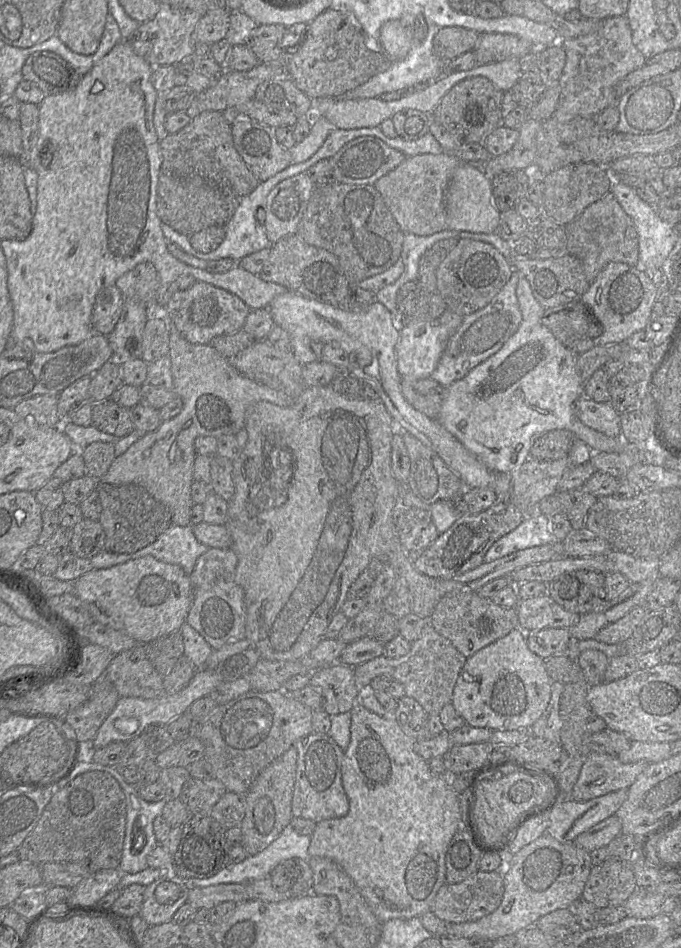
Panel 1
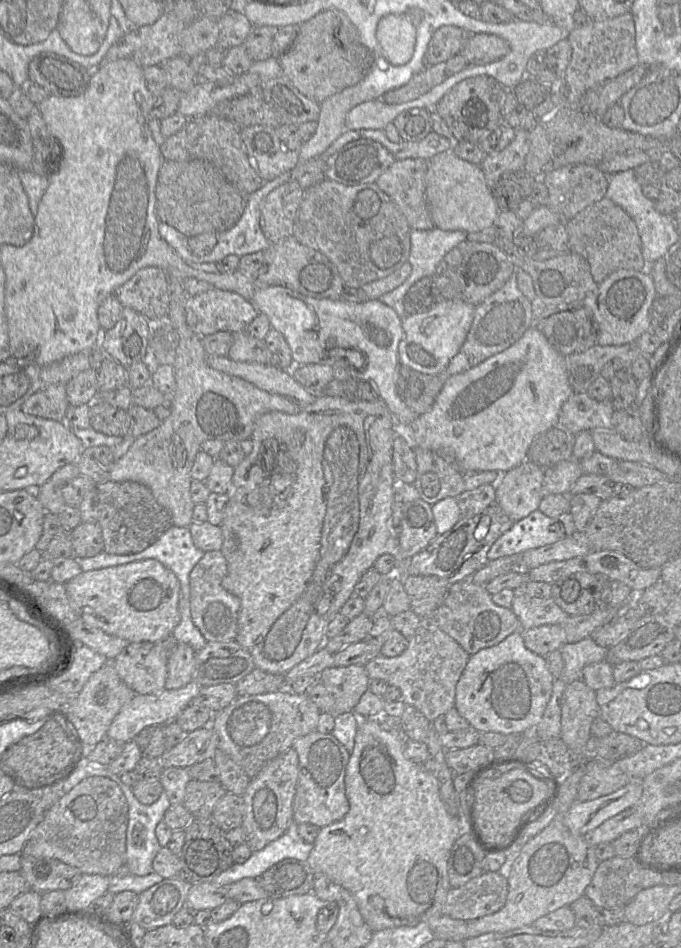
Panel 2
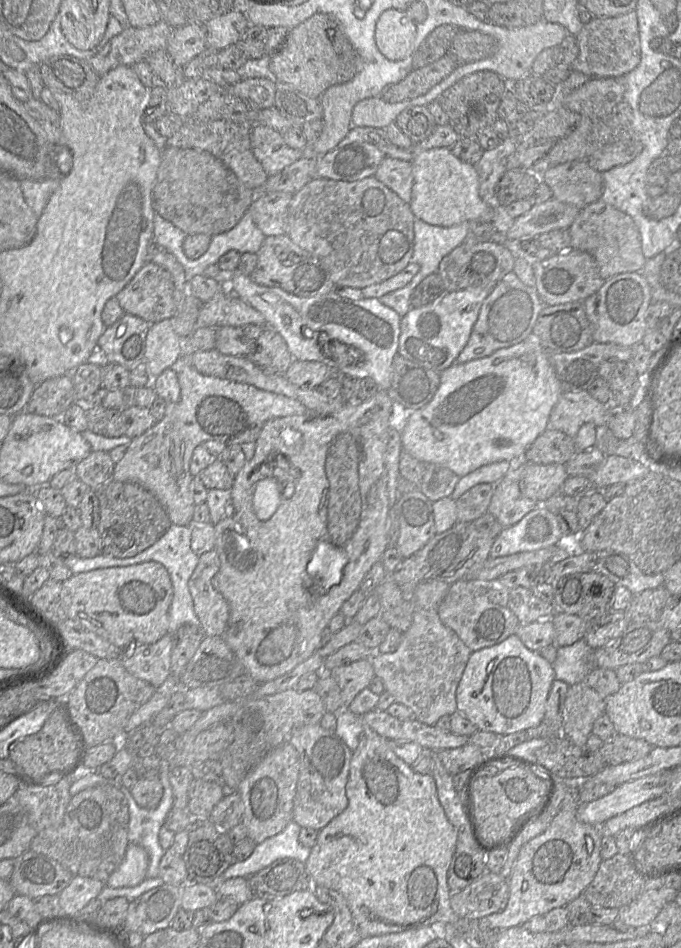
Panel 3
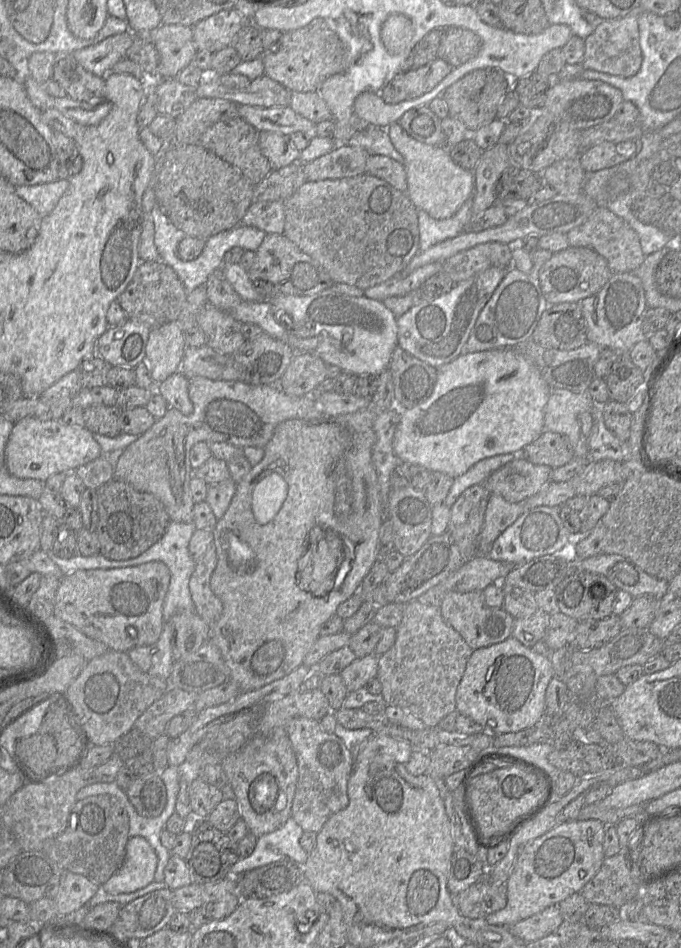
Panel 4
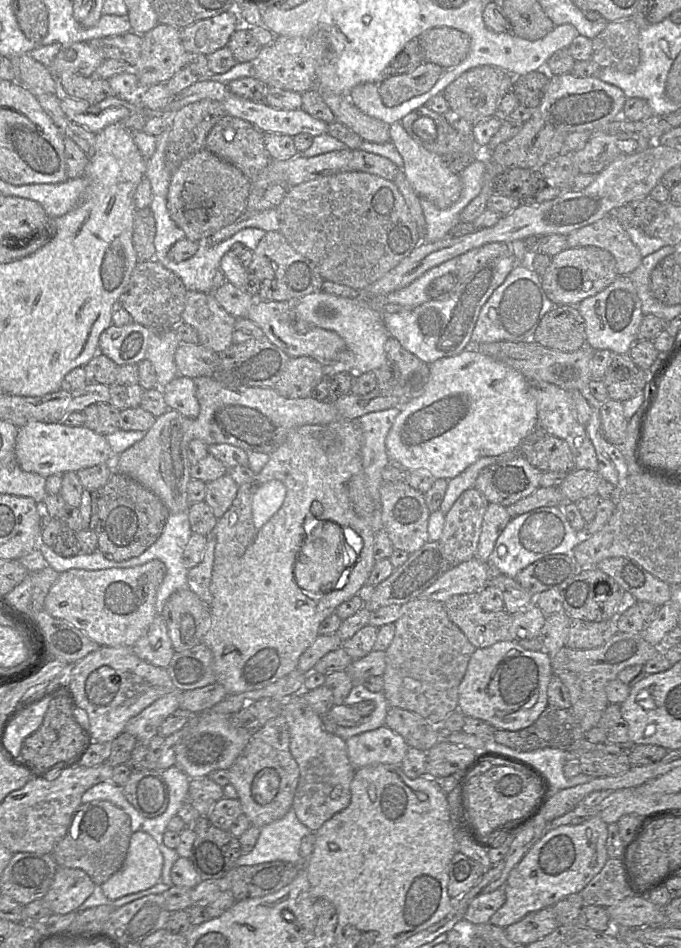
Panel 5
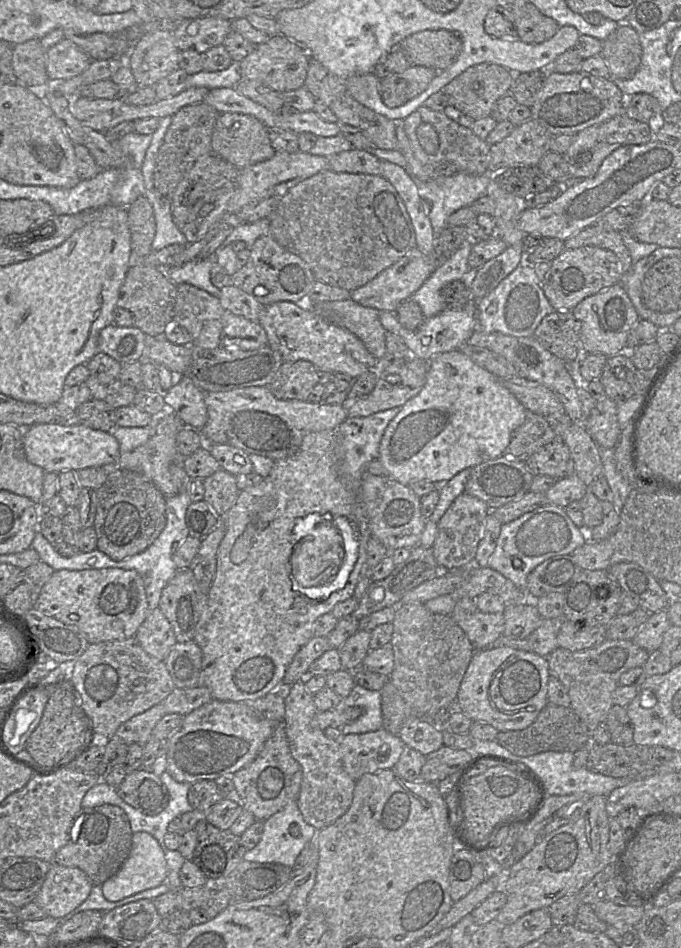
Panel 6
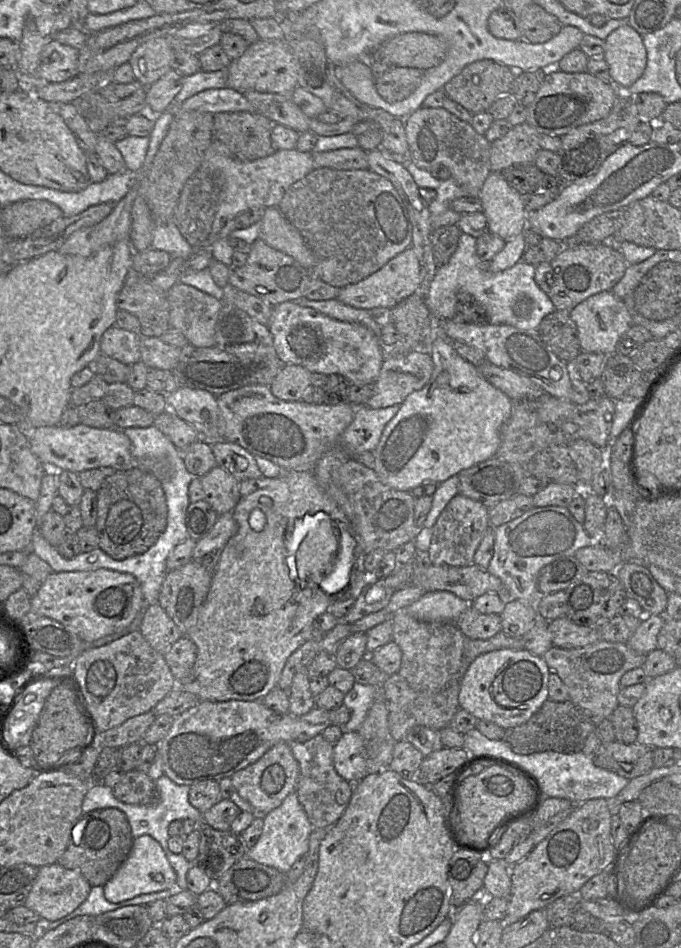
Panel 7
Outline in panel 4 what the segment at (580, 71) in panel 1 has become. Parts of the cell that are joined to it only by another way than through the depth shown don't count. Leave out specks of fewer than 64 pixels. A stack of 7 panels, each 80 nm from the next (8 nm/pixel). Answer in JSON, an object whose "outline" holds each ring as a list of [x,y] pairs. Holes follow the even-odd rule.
{"outline":[[[638,5],[621,18],[602,19],[594,31],[584,39],[585,52],[581,62],[584,69],[592,69],[622,77],[635,75],[642,64],[638,25],[638,16],[641,12]]]}

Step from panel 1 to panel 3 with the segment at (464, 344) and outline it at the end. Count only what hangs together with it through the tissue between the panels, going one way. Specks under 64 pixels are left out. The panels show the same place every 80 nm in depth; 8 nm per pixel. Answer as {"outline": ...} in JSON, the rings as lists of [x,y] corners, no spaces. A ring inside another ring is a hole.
{"outline":[[[510,272],[502,278],[483,301],[469,340],[456,362],[465,363],[484,358],[498,349],[523,341],[532,333],[543,307],[544,304],[536,288],[525,285],[514,272]]]}

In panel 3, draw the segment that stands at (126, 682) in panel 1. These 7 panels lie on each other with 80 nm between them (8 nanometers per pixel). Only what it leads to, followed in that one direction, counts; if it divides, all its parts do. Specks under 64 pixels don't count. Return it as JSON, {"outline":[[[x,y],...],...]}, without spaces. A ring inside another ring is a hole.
{"outline":[[[167,633],[152,644],[138,644],[122,649],[119,659],[133,676],[159,688],[170,682],[173,646],[174,635]]]}

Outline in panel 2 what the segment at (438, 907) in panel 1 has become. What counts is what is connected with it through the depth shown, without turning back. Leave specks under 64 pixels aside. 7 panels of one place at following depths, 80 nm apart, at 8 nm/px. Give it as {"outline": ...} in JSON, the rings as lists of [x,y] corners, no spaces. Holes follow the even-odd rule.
{"outline":[[[483,872],[464,885],[450,888],[442,915],[472,920],[493,914],[506,903],[508,881],[500,872]]]}

